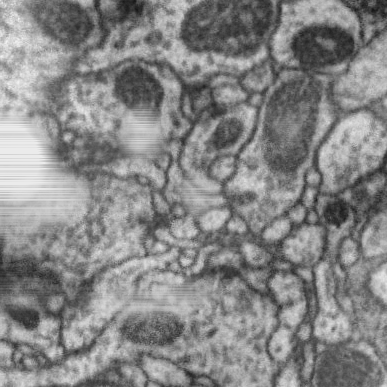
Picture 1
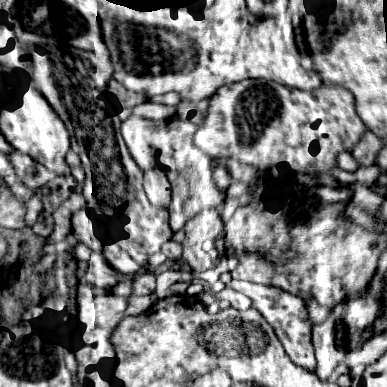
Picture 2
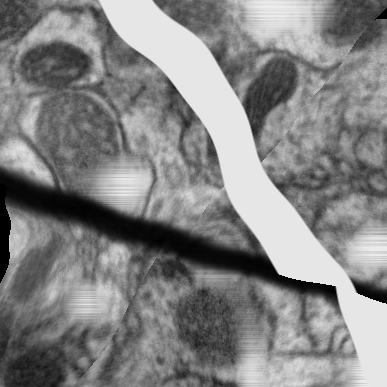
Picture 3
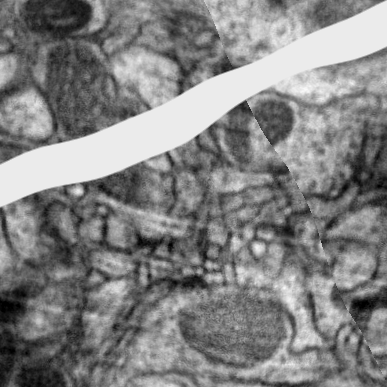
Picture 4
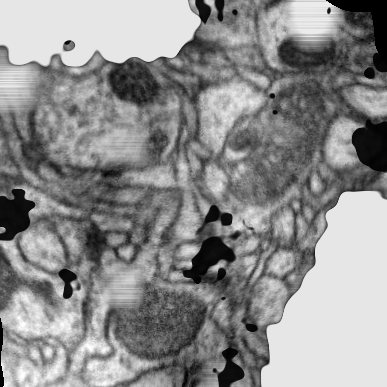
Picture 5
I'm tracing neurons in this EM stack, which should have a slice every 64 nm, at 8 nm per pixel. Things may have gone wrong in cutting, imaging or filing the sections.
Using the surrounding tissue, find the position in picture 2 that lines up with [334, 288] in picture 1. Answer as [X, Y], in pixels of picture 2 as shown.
[50, 259]

